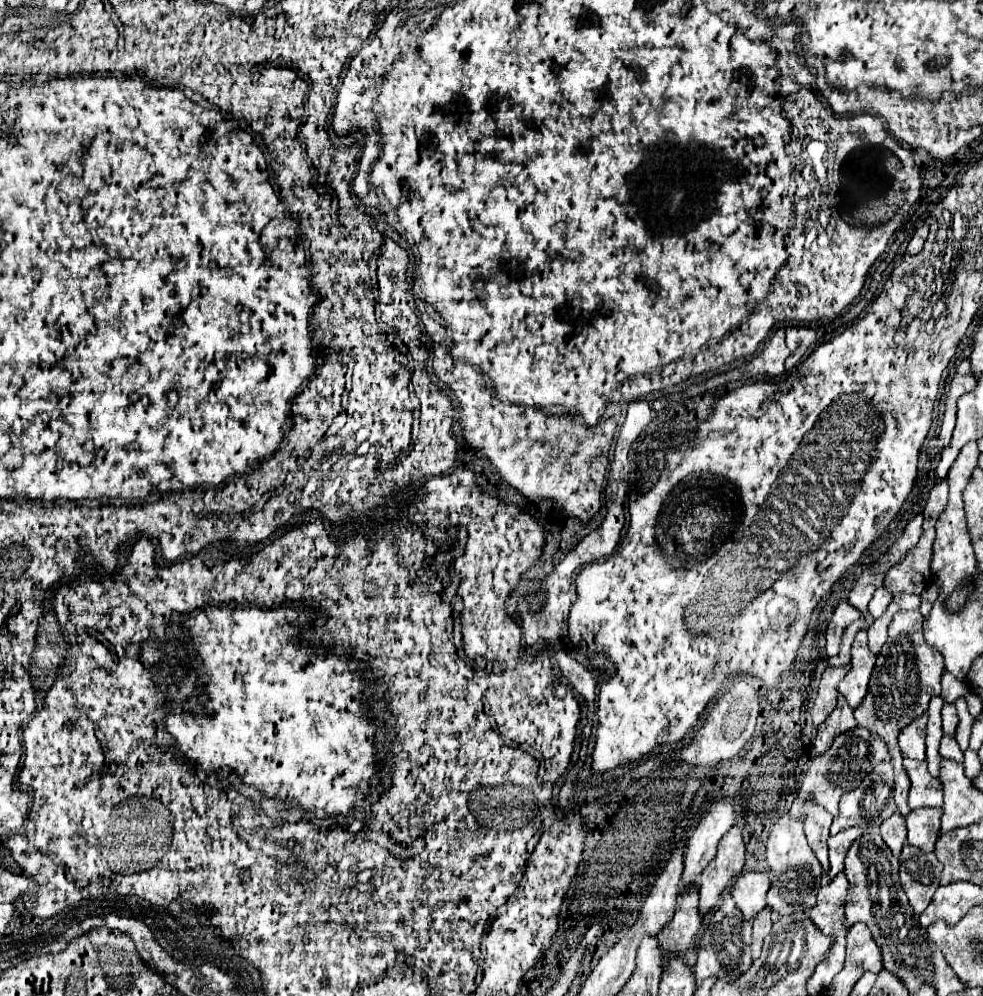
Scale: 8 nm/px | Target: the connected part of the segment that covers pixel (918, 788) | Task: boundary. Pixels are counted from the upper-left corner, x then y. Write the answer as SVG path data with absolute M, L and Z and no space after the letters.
M904 759L904 767L906 767L910 781L912 781L910 797L908 797L910 809L942 807L942 785L940 785L938 779L934 779L928 773L926 761Z

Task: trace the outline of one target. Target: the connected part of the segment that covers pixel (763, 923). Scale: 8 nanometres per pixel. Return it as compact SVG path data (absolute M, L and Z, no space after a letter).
M766 907L752 919L752 959L758 959L762 941L770 933L770 927L772 927L770 917L772 917L772 911Z

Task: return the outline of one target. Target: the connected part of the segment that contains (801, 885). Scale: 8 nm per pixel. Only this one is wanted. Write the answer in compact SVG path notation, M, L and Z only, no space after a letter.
M788 813L782 815L768 837L766 843L766 861L770 869L776 873L772 877L772 887L766 895L766 905L778 915L794 913L796 909L810 909L816 903L816 893L822 887L822 867L808 847L802 819L792 819Z

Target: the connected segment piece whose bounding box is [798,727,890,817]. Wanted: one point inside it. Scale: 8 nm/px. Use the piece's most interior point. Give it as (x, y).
(842, 767)

